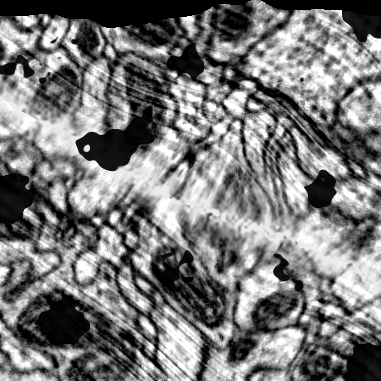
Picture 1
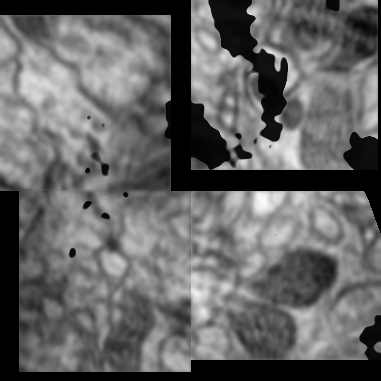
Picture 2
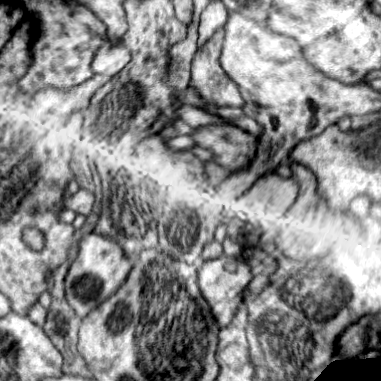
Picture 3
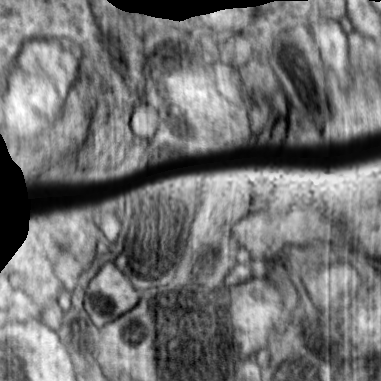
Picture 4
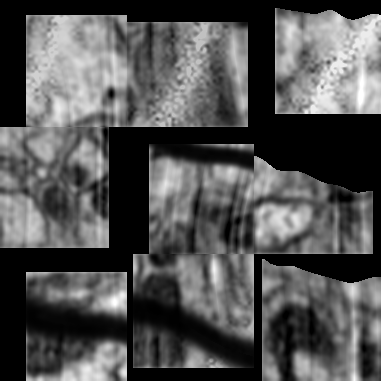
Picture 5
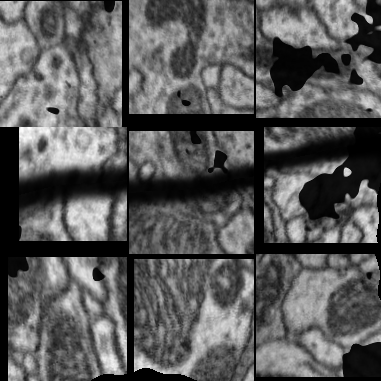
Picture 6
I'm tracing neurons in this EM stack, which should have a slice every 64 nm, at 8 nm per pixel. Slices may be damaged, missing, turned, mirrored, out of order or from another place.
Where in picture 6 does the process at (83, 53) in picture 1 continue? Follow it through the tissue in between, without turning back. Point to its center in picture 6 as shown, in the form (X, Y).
(44, 19)

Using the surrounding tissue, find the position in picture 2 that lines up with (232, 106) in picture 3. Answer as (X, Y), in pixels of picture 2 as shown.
(22, 130)

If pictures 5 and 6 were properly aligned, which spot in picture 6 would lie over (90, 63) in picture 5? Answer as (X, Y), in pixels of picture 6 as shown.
(38, 123)

